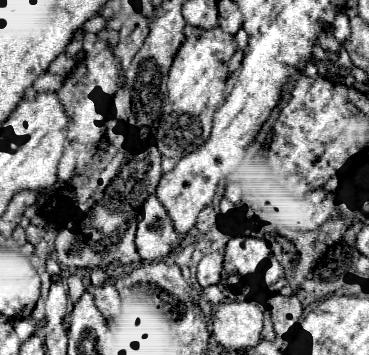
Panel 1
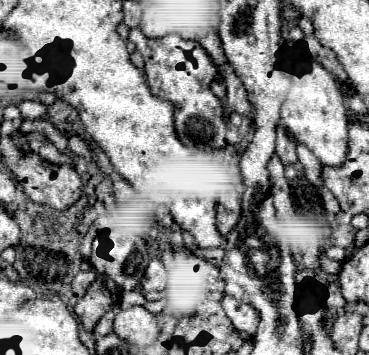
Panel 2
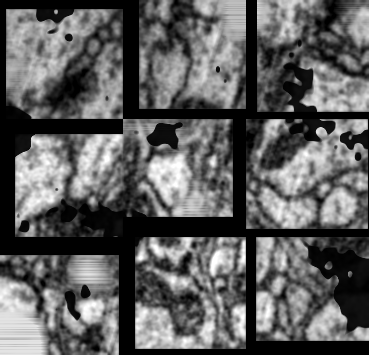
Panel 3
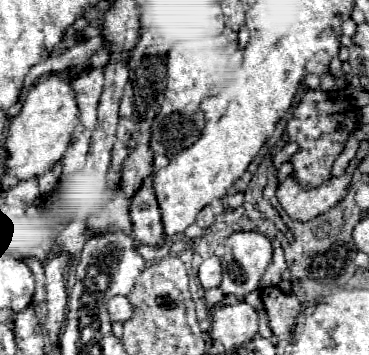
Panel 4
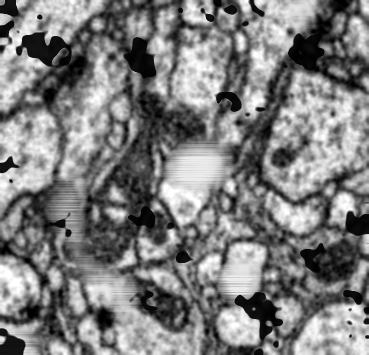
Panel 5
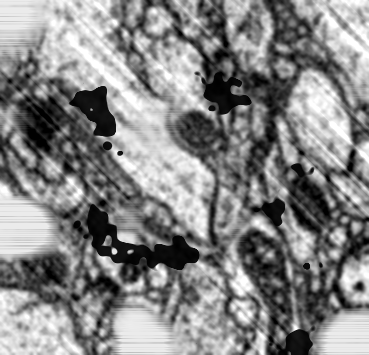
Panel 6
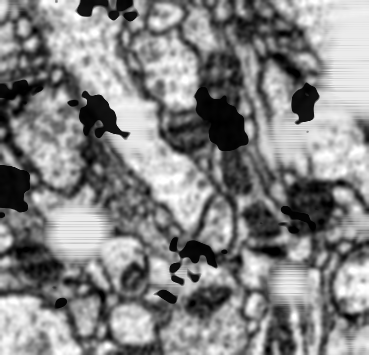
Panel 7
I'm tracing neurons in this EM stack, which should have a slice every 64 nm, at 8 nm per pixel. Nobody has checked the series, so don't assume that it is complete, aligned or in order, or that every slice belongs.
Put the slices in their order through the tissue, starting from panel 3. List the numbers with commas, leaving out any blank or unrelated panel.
3, 5, 1, 7, 4, 6, 2

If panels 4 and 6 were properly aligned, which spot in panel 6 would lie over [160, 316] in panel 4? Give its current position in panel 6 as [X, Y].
[208, 316]

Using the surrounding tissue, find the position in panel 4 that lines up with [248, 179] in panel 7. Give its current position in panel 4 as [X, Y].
[120, 179]

